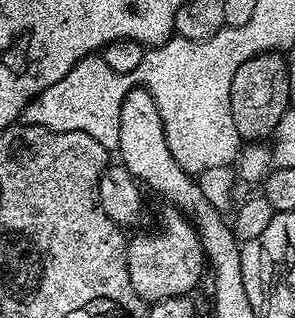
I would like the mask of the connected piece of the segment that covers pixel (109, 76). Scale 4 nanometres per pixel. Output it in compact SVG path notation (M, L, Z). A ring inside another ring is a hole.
M100 54L88 55L79 60L60 81L55 81L51 89L43 89L23 109L20 122L46 127L52 131L74 131L87 133L87 137L95 137L99 145L103 145L111 153L120 145L120 107L124 98L135 86L133 75L120 75L107 65Z

